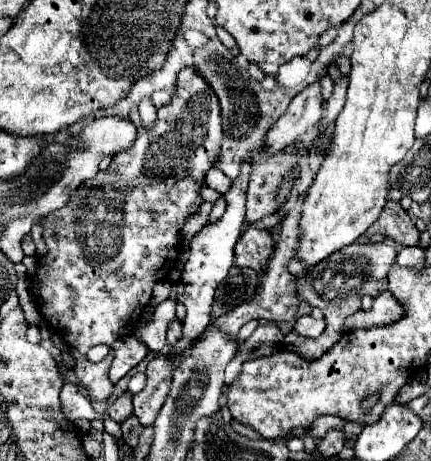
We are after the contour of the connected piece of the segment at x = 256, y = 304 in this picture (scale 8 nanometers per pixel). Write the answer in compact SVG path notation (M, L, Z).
M288 213L281 222L281 232L279 232L279 236L277 236L275 254L273 254L271 262L267 264L267 272L263 274L263 280L261 280L259 286L257 286L257 294L255 294L251 300L235 306L229 314L221 316L221 318L219 318L215 324L211 324L211 326L217 326L219 330L225 330L227 334L237 336L239 328L241 328L243 324L247 324L249 320L263 320L263 318L265 318L265 320L291 320L291 318L297 316L297 304L299 304L299 300L297 300L297 296L295 296L295 276L287 270L287 264L289 264L289 260L293 258L293 250L297 250L299 220L300 214Z

